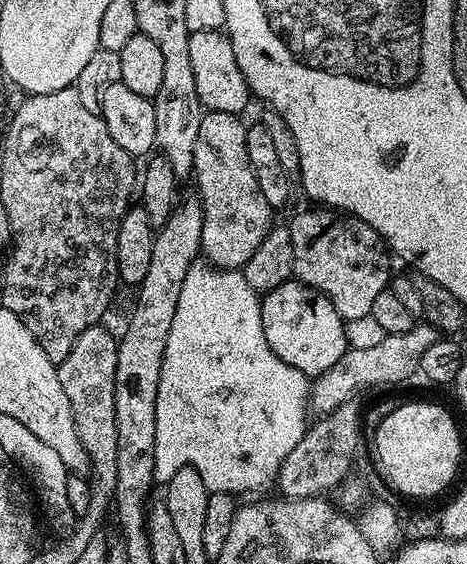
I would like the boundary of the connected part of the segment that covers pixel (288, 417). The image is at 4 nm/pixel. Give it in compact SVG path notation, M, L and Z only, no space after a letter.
M196 261L184 277L184 289L180 289L180 305L176 305L176 317L172 317L172 329L168 329L168 345L164 349L164 361L160 369L160 389L156 393L156 445L154 446L154 477L159 484L165 485L180 469L191 467L200 473L204 485L211 493L228 493L235 497L241 491L262 491L273 484L278 477L280 465L296 449L304 437L308 426L308 404L310 402L311 380L300 369L285 363L268 345L262 324L262 300L259 292L248 285L246 278L238 269L219 269L209 261Z

